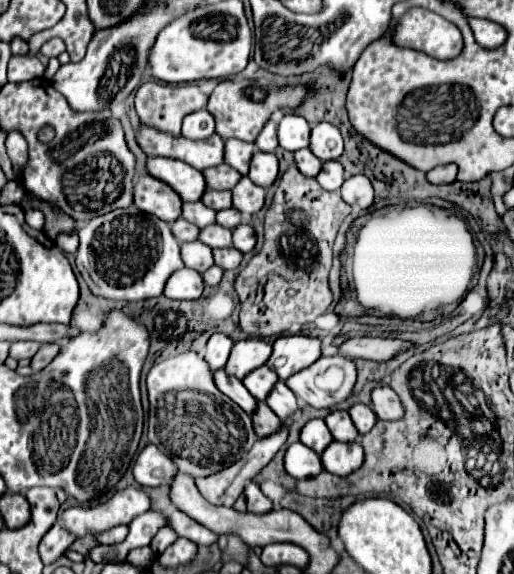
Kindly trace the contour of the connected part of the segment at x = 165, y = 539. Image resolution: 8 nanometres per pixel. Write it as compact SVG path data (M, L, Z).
M161 528L161 530L155 534L155 538L151 540L153 552L155 552L155 554L161 554L161 552L169 546L169 542L175 542L175 538L177 538L177 534L175 534L171 528Z

